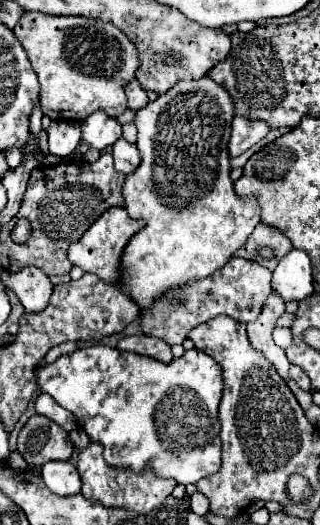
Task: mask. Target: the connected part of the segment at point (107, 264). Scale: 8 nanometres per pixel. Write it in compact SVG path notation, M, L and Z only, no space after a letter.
M125 207L119 209L109 209L107 213L103 213L103 217L99 217L99 221L95 221L95 225L91 225L91 229L87 229L87 233L83 233L83 237L75 243L69 245L69 261L77 267L81 267L87 273L95 273L101 281L105 283L115 283L119 277L119 257L123 247L127 245L127 241L143 227L143 221L139 219L131 219L125 211Z

